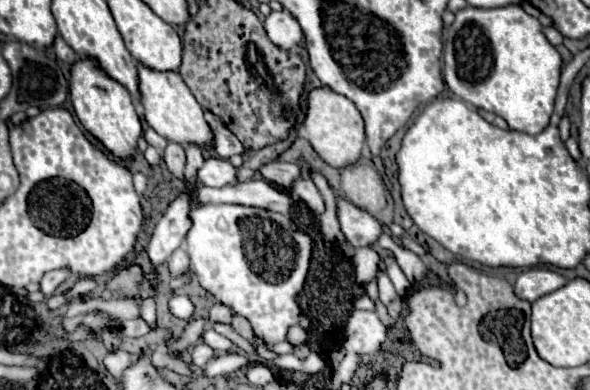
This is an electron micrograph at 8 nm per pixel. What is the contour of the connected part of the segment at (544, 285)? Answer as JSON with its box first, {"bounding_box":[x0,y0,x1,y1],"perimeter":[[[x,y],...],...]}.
{"bounding_box":[514,268,566,302],"perimeter":[[[530,268],[530,270],[524,270],[518,276],[518,280],[514,284],[514,290],[520,298],[526,298],[528,302],[534,302],[544,294],[550,294],[550,292],[562,288],[564,284],[566,284],[566,278],[556,270]]]}

